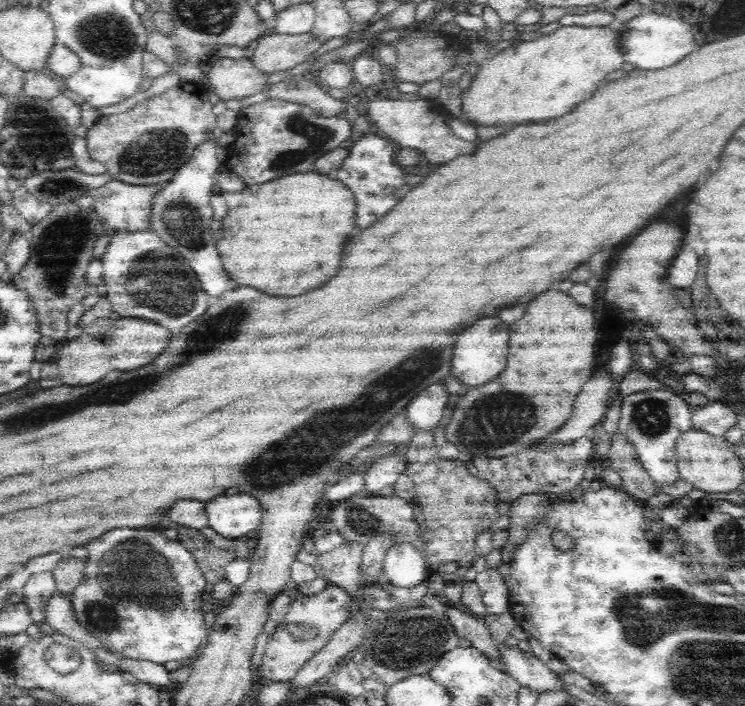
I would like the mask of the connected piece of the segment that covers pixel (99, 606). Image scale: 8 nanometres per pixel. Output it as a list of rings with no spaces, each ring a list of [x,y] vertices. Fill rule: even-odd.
[[[118,528],[102,536],[102,540],[92,542],[90,556],[85,561],[84,578],[69,595],[71,607],[77,623],[88,635],[100,640],[100,647],[108,651],[108,655],[165,665],[194,657],[205,646],[210,634],[200,609],[205,578],[195,557],[182,543],[168,539],[158,531],[134,532]]]

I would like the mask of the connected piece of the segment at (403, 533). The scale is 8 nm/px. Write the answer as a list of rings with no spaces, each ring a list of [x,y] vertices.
[[[393,495],[353,497],[328,507],[330,508],[329,521],[340,530],[345,542],[355,542],[364,548],[370,538],[387,536],[391,540],[391,546],[411,544],[414,547],[420,547],[420,541],[423,537],[422,529],[414,519],[414,505],[409,500]]]

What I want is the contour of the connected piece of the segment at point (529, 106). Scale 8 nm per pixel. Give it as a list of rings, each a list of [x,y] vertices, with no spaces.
[[[561,25],[560,28],[554,30],[547,34],[540,35],[534,41],[524,41],[521,45],[517,47],[510,47],[501,53],[493,53],[480,65],[480,70],[478,74],[473,78],[472,84],[470,84],[470,90],[466,90],[462,93],[461,99],[463,100],[463,111],[462,115],[466,115],[470,121],[476,121],[478,126],[490,126],[490,125],[504,125],[504,124],[528,124],[528,122],[538,122],[538,120],[546,120],[546,118],[552,118],[552,116],[560,116],[568,110],[572,110],[578,102],[590,98],[594,94],[594,90],[600,88],[600,84],[605,83],[605,78],[614,72],[614,70],[622,69],[626,59],[624,58],[624,50],[622,50],[622,30],[611,27],[610,25],[606,26],[583,26],[583,25]]]

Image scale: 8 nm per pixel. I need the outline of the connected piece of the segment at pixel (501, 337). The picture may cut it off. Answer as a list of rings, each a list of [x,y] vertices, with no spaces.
[[[482,318],[456,338],[452,350],[451,375],[460,382],[463,393],[470,392],[496,380],[506,368],[506,358],[508,358],[508,328],[498,318]]]

